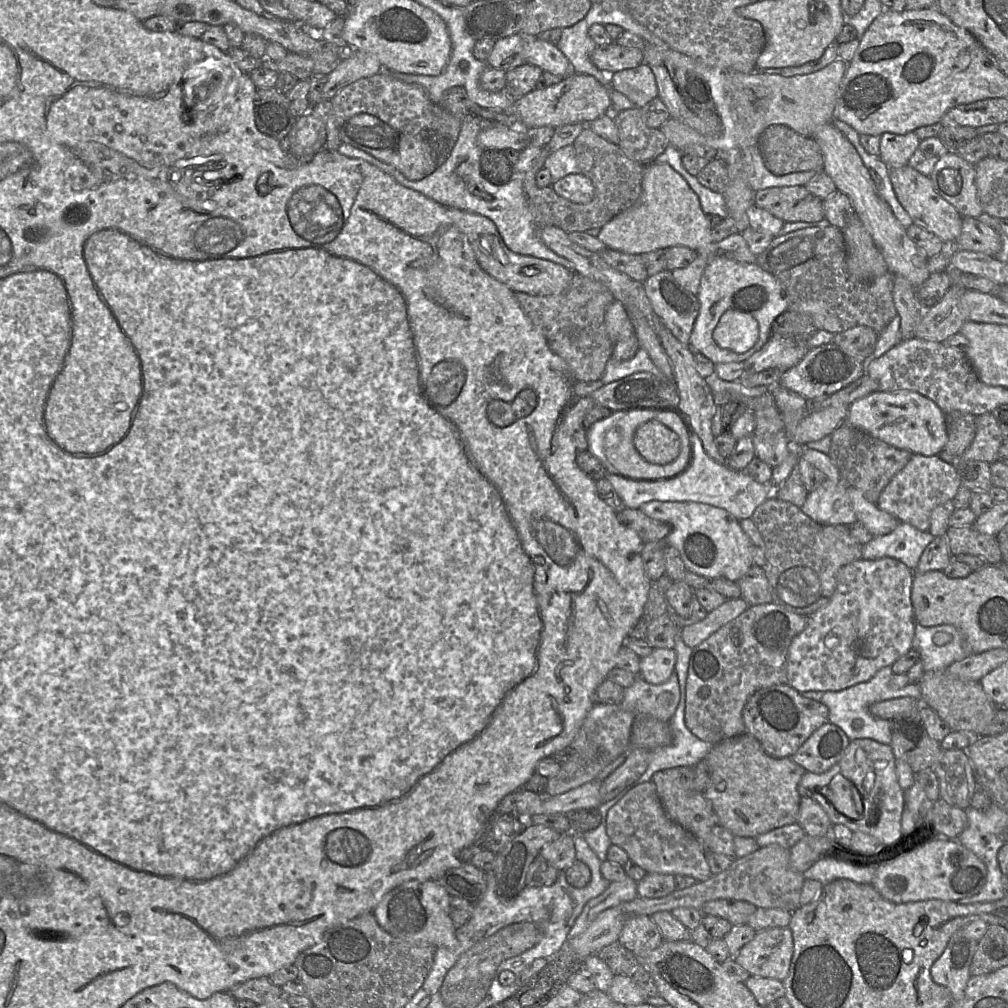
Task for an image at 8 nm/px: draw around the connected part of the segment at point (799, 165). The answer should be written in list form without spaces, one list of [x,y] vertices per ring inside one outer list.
[[[781,124],[768,126],[759,138],[759,149],[767,169],[783,176],[795,172],[823,171],[823,154],[813,137],[802,136]]]

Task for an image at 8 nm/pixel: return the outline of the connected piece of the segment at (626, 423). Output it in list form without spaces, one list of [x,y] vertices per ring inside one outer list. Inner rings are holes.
[[[649,408],[634,409],[628,411],[626,415],[618,420],[607,431],[604,438],[604,452],[607,457],[609,473],[615,473],[634,480],[672,478],[686,467],[688,457],[688,438],[681,420],[675,413],[661,412]],[[649,420],[656,420],[660,422],[661,424],[674,431],[680,437],[681,449],[679,456],[675,459],[675,461],[665,465],[649,463],[638,453],[634,447],[633,436],[635,430],[638,428],[638,426]]]

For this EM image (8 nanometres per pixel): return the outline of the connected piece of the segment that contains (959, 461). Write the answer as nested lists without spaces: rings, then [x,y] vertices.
[[[991,413],[976,416],[976,434],[968,448],[958,457],[944,452],[939,457],[953,465],[959,472],[959,467],[971,461],[983,461],[992,464],[997,461],[998,450],[1003,444],[1000,428]]]

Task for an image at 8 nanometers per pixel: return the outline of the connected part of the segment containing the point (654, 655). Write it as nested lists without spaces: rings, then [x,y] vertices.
[[[654,648],[652,653],[640,658],[639,676],[650,684],[663,684],[675,672],[675,663],[675,649]]]

